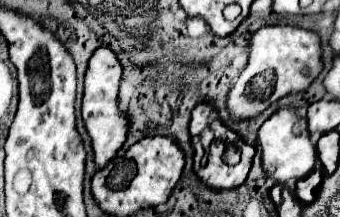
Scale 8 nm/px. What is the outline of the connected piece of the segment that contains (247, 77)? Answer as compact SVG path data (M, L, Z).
M265 26L249 38L247 50L249 50L247 66L227 94L227 110L231 120L235 122L257 118L273 102L293 92L307 90L323 68L319 36L303 28Z

